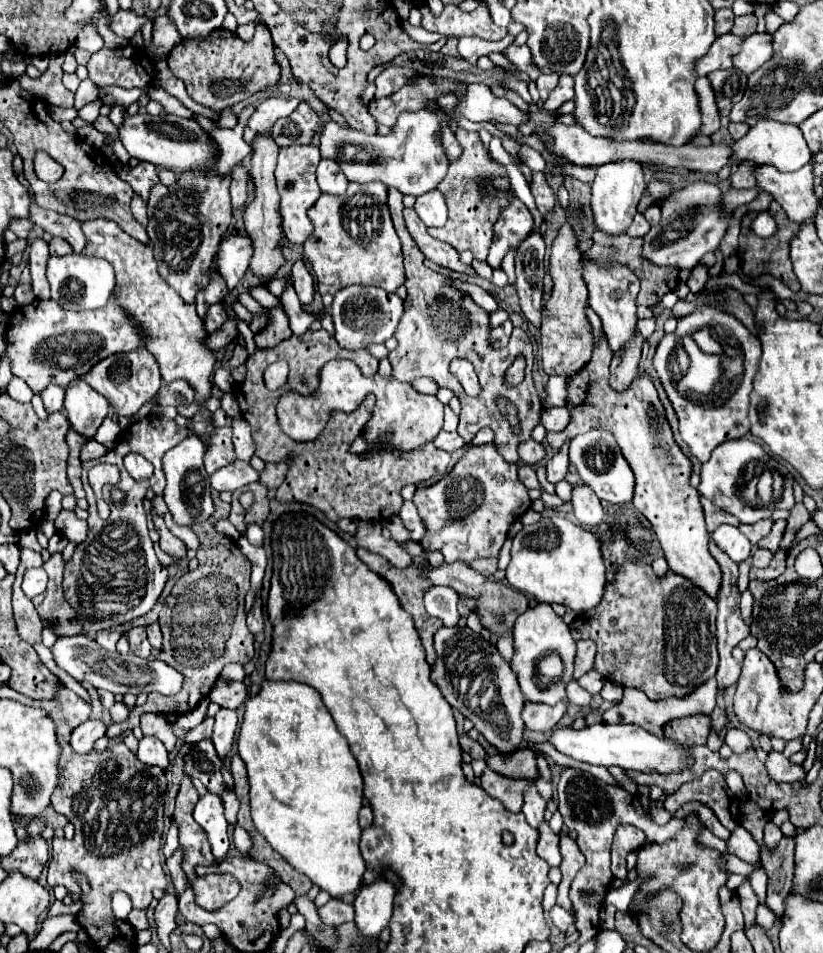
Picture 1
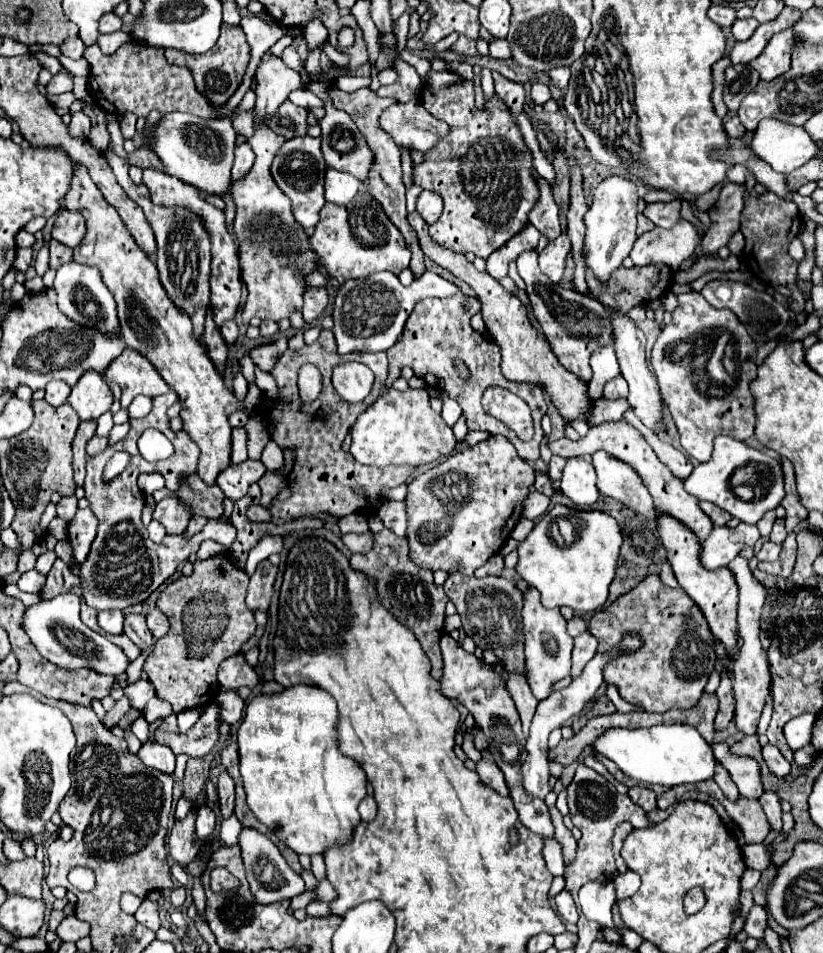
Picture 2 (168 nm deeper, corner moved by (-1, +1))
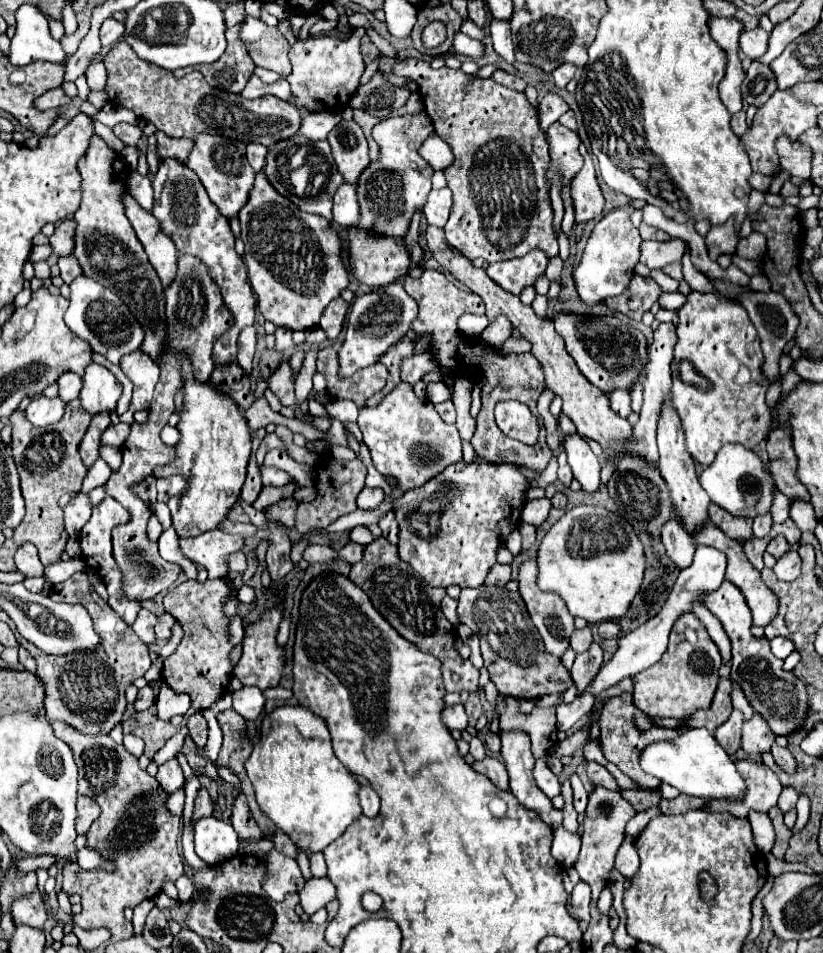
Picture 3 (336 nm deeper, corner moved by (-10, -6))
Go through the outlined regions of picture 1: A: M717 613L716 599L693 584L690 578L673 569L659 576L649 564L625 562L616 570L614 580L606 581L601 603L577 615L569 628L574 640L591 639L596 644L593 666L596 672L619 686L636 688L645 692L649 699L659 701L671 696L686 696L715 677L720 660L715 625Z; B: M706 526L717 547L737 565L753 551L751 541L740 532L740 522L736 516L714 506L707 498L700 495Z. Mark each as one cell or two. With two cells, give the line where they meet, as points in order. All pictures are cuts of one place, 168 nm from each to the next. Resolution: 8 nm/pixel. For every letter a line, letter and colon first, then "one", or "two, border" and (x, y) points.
A: one
B: two, border (736, 527), (728, 523), (722, 523), (710, 533)

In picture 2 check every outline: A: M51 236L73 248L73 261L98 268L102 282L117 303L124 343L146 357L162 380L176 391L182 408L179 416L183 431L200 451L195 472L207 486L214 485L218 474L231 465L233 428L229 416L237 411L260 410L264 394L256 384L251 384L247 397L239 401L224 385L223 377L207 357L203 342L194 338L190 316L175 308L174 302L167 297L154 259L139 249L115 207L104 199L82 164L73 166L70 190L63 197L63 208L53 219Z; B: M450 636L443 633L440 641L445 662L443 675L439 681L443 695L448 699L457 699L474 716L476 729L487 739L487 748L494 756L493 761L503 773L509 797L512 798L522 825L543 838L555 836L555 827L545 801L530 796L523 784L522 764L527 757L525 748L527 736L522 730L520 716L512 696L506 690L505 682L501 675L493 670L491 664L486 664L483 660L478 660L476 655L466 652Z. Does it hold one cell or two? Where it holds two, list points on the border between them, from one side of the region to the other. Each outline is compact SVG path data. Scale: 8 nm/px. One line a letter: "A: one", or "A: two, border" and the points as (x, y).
A: two, border (63, 208), (78, 211), (84, 219), (85, 233), (73, 248)
B: one

